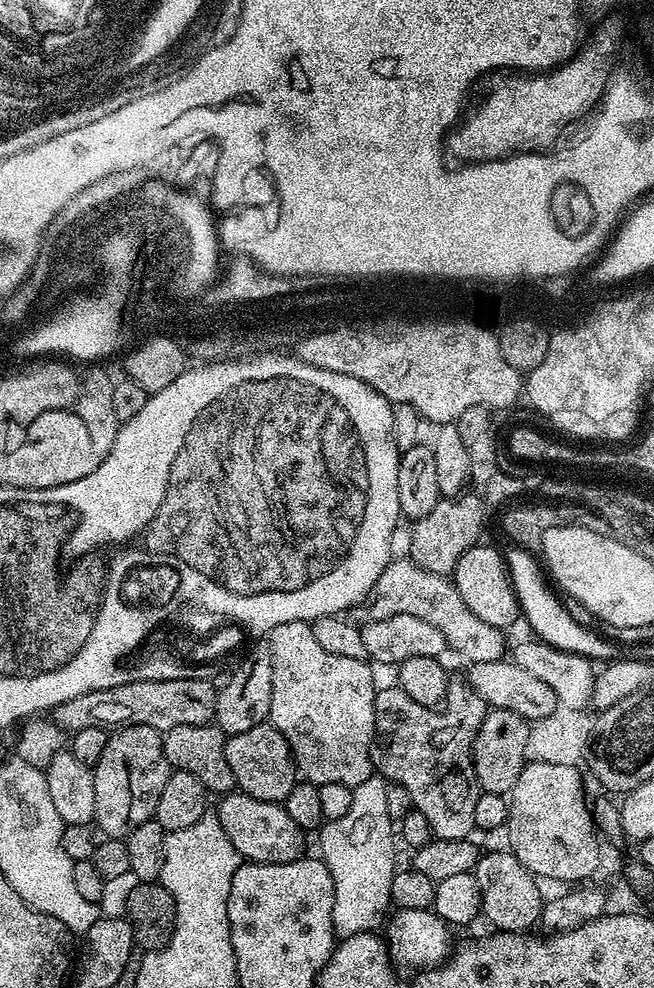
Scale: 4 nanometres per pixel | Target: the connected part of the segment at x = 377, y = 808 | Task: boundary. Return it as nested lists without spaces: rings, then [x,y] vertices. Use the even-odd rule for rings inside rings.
[[[373,774],[366,778],[366,782],[352,789],[350,811],[342,818],[327,821],[318,832],[319,855],[330,870],[330,878],[334,878],[334,930],[340,938],[363,932],[375,933],[376,927],[380,923],[381,927],[389,915],[392,876],[398,870],[398,840],[394,835],[394,821],[386,810],[387,789],[383,776]]]

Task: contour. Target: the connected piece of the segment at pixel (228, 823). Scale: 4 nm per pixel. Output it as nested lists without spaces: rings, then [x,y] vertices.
[[[239,790],[221,795],[219,800],[220,805],[214,808],[214,814],[222,822],[226,838],[230,838],[234,850],[245,861],[253,864],[285,864],[305,855],[305,829],[299,828],[294,818],[286,814],[283,804],[255,800]]]

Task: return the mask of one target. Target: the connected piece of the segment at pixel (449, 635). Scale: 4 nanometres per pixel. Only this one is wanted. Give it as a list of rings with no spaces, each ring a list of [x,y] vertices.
[[[411,559],[385,563],[378,582],[373,586],[370,599],[363,605],[362,611],[368,620],[390,618],[394,614],[414,614],[422,622],[430,622],[434,630],[442,630],[445,643],[460,656],[465,656],[468,664],[494,662],[500,660],[506,652],[506,636],[503,631],[478,618],[462,602],[455,583],[451,579],[427,572],[413,564]]]

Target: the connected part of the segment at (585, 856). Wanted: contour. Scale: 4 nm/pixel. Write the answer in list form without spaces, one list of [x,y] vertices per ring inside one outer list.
[[[525,763],[510,793],[506,833],[511,851],[533,876],[584,882],[600,864],[601,837],[593,809],[584,801],[584,780],[575,767]]]

